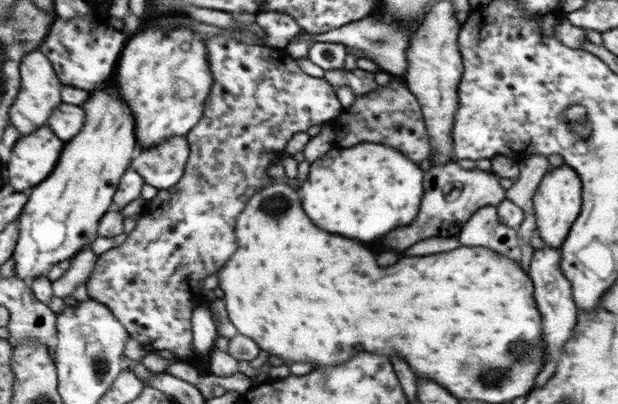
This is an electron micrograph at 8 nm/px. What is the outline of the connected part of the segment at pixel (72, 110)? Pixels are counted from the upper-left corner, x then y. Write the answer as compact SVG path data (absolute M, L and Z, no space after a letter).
M63 102L52 116L52 126L56 128L56 134L62 140L70 142L84 130L86 120L88 120L86 108Z

